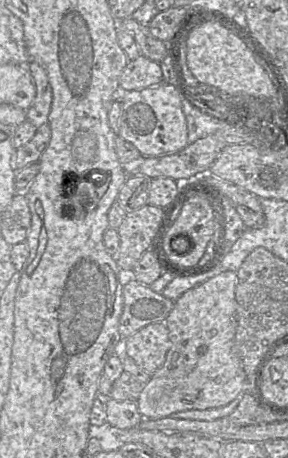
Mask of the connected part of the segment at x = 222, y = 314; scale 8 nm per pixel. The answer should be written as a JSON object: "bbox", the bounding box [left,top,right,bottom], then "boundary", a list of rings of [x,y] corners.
{"bbox":[137,271,245,419],"boundary":[[[224,271],[218,275],[207,279],[203,283],[193,287],[192,289],[184,292],[177,300],[174,301],[174,306],[170,313],[167,315],[164,323],[169,331],[169,339],[171,341],[171,347],[168,350],[165,358],[165,362],[162,367],[151,374],[150,380],[144,385],[138,399],[137,407],[143,419],[154,419],[169,417],[171,414],[184,410],[191,409],[210,409],[223,407],[233,401],[238,394],[245,391],[245,371],[242,361],[238,355],[238,348],[235,342],[236,333],[236,298],[235,290],[237,286],[237,273],[234,271]]]}

